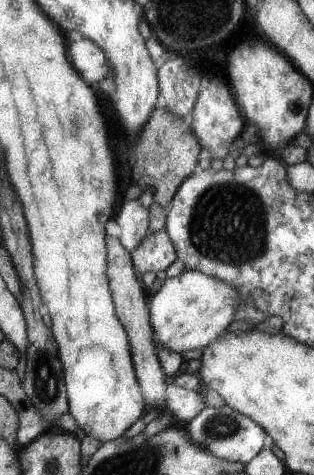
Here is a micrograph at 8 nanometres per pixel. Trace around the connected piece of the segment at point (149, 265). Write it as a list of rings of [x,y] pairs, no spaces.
[[[166,230],[149,232],[130,254],[139,276],[146,271],[164,271],[177,259],[174,244]]]

